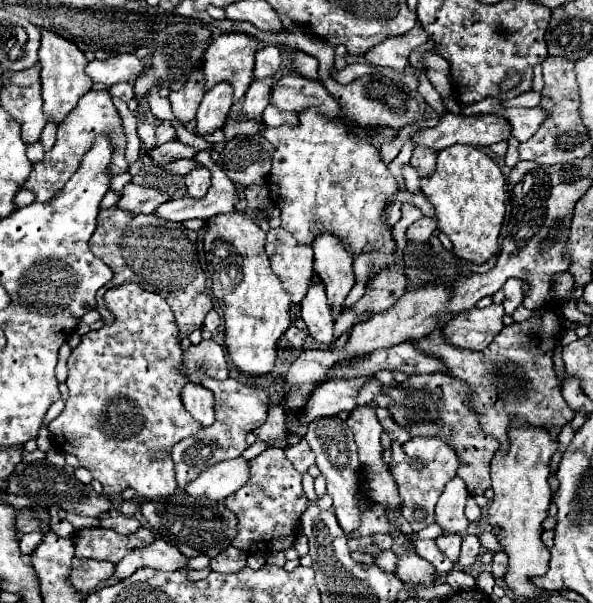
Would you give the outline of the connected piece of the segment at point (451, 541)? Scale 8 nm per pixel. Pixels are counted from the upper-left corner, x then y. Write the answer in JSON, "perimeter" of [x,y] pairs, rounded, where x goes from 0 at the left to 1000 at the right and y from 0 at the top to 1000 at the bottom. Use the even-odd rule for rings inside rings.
{"perimeter":[[[742,887],[735,894],[739,910],[762,930],[769,934],[776,924],[776,904],[779,904],[779,891],[776,887]]]}

